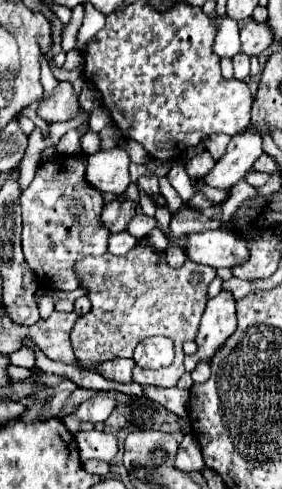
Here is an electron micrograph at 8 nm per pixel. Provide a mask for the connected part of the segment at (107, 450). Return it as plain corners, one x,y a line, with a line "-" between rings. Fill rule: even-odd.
81,431
74,435
79,455
85,459
101,459
105,463
113,460
118,452
117,435
105,431
-
81,439
85,439
81,443

